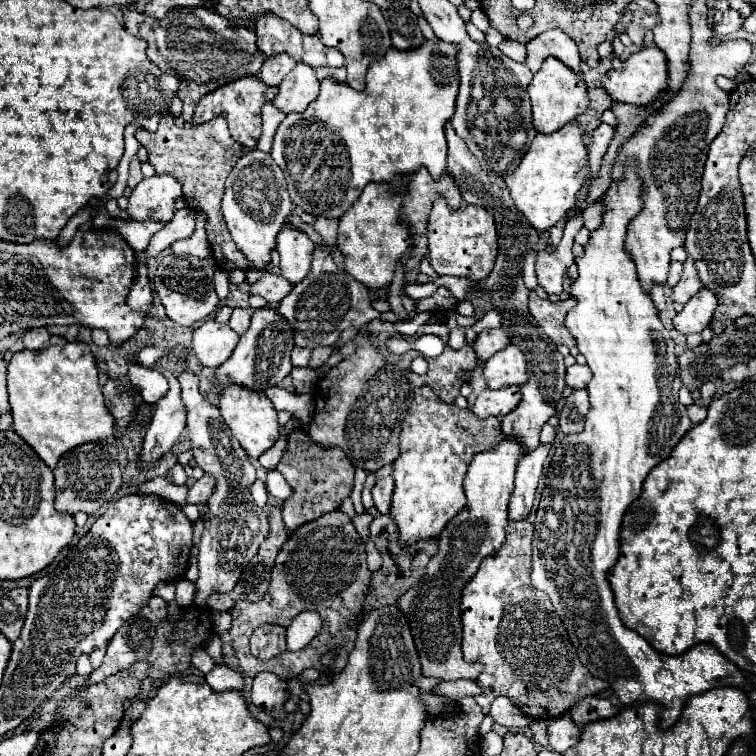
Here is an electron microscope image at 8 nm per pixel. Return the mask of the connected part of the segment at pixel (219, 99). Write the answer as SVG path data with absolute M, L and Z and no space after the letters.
M242 77L240 81L232 81L216 91L204 95L204 99L200 99L200 103L196 105L194 125L202 125L202 123L210 121L220 111L228 117L228 127L230 127L232 137L246 149L254 149L260 139L260 133L262 133L262 105L266 101L272 101L276 97L276 93L278 93L276 87L268 87L258 77Z

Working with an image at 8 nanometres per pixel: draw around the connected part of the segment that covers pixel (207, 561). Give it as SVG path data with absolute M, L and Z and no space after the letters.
M184 371L178 381L182 387L182 401L188 409L186 431L194 459L204 473L216 477L216 487L212 497L208 499L208 511L204 515L202 541L198 545L200 577L196 581L198 595L194 603L204 607L206 599L212 593L228 593L234 589L238 577L242 575L242 569L252 561L252 557L258 553L260 543L270 535L270 523L268 513L260 509L250 497L250 487L256 481L256 471L250 463L250 457L228 431L228 425L224 423L220 411L200 395L198 377L192 371Z

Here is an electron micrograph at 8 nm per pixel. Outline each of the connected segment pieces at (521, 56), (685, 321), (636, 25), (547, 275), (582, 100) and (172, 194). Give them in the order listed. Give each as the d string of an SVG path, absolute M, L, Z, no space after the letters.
M504 39L504 41L498 45L498 49L500 49L506 57L510 57L510 59L514 59L514 61L524 61L524 59L526 59L526 47L520 45L520 43L516 43L516 41Z
M702 289L700 293L696 293L686 305L684 309L672 319L674 329L678 329L682 335L690 335L690 333L702 333L702 329L708 327L710 317L714 313L718 305L718 299L712 291Z
M644 9L634 11L634 13L632 13L632 21L630 21L626 33L630 35L630 39L632 39L634 45L642 45L644 33L646 33L648 29L652 29L658 21L660 21L660 19L658 19L658 13L648 13L648 11L644 11Z
M574 215L570 217L570 221L564 227L564 237L560 241L560 245L556 247L556 251L552 253L546 250L539 251L536 257L536 277L538 277L538 285L548 293L556 293L560 295L564 289L564 273L566 269L574 263L574 255L572 255L572 245L574 245L574 235L580 231L582 227L582 215Z
M548 57L540 71L534 75L530 87L530 101L532 101L532 117L534 117L534 127L538 133L554 133L560 127L564 127L566 123L574 121L578 115L582 115L588 109L588 91L586 91L586 83L582 79L580 73L572 71L570 67L566 67L562 61L558 61L556 57Z
M154 175L142 179L130 195L128 213L136 221L170 223L174 217L174 203L182 195L182 185L170 175Z

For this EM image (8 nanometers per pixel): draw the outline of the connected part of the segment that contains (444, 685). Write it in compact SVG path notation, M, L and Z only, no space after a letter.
M440 681L432 693L448 697L450 701L462 699L462 697L474 697L480 693L480 687L476 687L474 681Z

